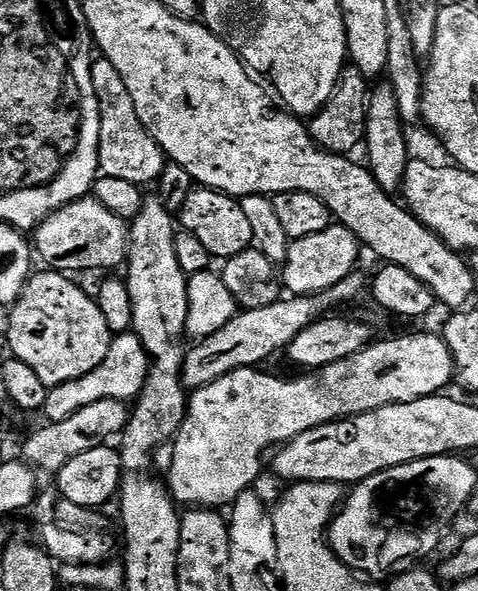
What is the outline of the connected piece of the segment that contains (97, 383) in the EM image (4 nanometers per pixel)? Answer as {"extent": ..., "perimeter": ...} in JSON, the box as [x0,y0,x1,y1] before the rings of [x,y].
{"extent":[45,333,150,422],"perimeter":[[[118,333],[110,340],[108,357],[92,373],[80,377],[76,381],[68,381],[59,387],[51,387],[46,393],[45,418],[49,422],[64,421],[76,413],[76,409],[84,409],[84,405],[92,405],[92,401],[105,399],[137,400],[142,394],[142,386],[146,383],[146,375],[150,371],[150,359],[144,354],[142,343],[133,333]]]}

